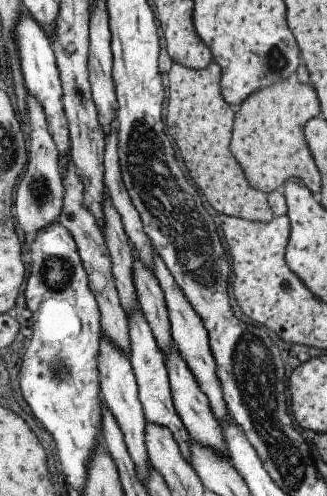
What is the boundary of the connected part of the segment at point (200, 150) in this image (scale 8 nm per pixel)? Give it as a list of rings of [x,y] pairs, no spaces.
[[[214,61],[206,67],[195,70],[182,64],[173,63],[168,70],[168,103],[166,103],[166,120],[163,122],[166,135],[174,141],[176,149],[182,155],[182,161],[195,187],[202,191],[205,200],[214,208],[214,211],[230,217],[242,218],[246,221],[265,224],[273,218],[271,207],[267,202],[267,194],[254,189],[244,177],[238,162],[232,157],[229,150],[235,107],[227,104],[220,93],[219,79],[221,69]]]

